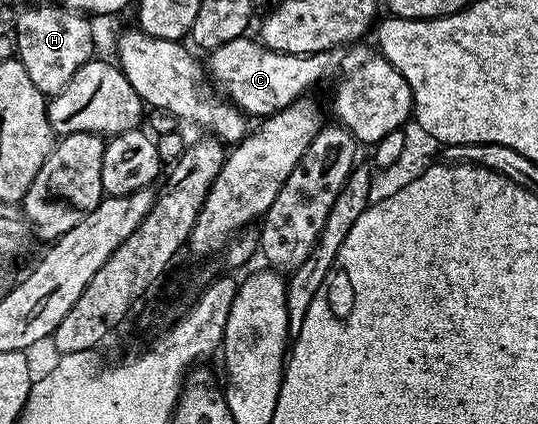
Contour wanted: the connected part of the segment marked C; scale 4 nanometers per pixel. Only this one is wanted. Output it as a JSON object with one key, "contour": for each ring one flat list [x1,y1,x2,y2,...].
{"contour":[[245,36,240,39,232,39,213,49,209,53,208,66,206,70,210,79,224,92,222,93,235,108,251,117,265,118,279,112,281,108,287,108,292,102,303,99,307,95,306,88,321,82,325,76,330,76,337,70,342,77,338,80,338,85,334,88,334,116,333,118,339,125,342,125,354,136,359,145,373,146,384,138,384,134,392,134,403,127,402,123,411,119,414,111,412,102,412,90,400,74,386,61,386,57,379,54,373,47,358,48,362,46,350,46,341,53,342,57,338,60,339,53,331,50,328,52,313,52,311,56,293,56,283,52,273,52,271,48,265,48,257,39]]}

